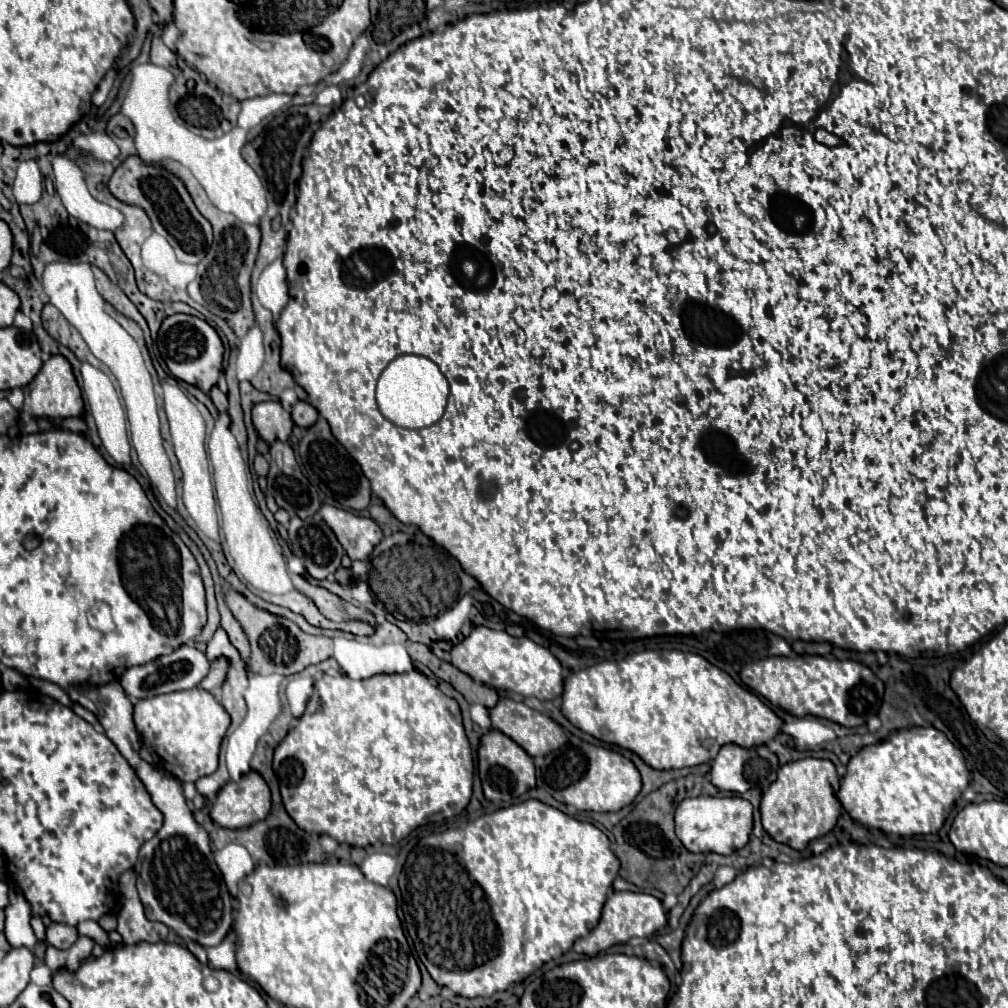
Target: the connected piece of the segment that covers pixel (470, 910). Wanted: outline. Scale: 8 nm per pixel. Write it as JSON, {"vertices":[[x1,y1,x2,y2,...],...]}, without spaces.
{"vertices":[[525,800,521,804,513,804,508,808,501,808,491,814,485,814,485,816,477,818,475,822,469,822,465,826,465,830,451,828,447,832,431,834,427,838,419,840,419,844,409,852,407,862,399,876,399,888,401,888,401,898,403,898,403,910,405,910,405,926,407,926,409,936,413,938,413,944,415,944,415,950,417,950,421,962,425,964,431,978,439,986,447,986,455,994,465,996,465,998,491,996,495,992,505,990,509,984,517,982,519,978,535,972,537,968,541,968,541,964,561,958,573,946,573,942,577,938,587,936,597,926,597,922,601,918,601,908,605,904,607,890,613,884,613,880,619,872,619,866,621,864,611,850,609,838,597,826,593,826,589,822,579,822,553,806,543,804,541,800]]}

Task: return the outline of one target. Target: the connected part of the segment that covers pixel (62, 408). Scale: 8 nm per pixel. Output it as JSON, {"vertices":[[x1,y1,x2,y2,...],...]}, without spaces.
{"vertices":[[53,354,47,362,43,362,39,374,33,378,29,386,23,388,25,392,25,404,19,410,19,424,27,424,33,418,49,416,49,418,67,418,67,416,81,416,83,414,83,400,81,390,77,386,73,368,69,360,61,354]]}

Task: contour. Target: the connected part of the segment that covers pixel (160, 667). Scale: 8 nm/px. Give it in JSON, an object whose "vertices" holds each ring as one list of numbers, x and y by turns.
{"vertices":[[185,644,185,646,177,648,175,652,171,652,167,656,159,656,157,660,151,660,149,664,129,668,125,672,125,676,121,676,121,686,123,686,127,696,143,700,143,698,151,698,151,696,157,696,157,694,195,688,207,676,207,672,209,672,209,660,205,658,205,654,199,652,195,646]]}

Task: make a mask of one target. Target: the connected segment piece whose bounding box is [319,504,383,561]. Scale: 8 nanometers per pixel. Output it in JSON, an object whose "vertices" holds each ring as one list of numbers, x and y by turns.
{"vertices":[[323,504,319,514,329,524,329,528,333,528,337,540,343,544,347,556,352,561,367,561,373,548,383,538,379,524,371,518,357,516,353,512,347,512,347,510,329,506,329,504]]}

